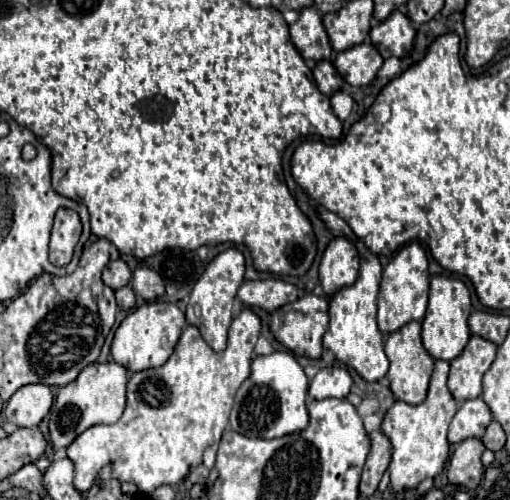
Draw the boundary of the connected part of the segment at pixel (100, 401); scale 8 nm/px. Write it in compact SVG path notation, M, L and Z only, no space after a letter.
M106 361L84 367L72 383L62 385L48 417L48 433L52 449L54 451L66 449L88 427L100 423L116 423L122 417L126 405L126 383L128 383L128 371L116 361Z

